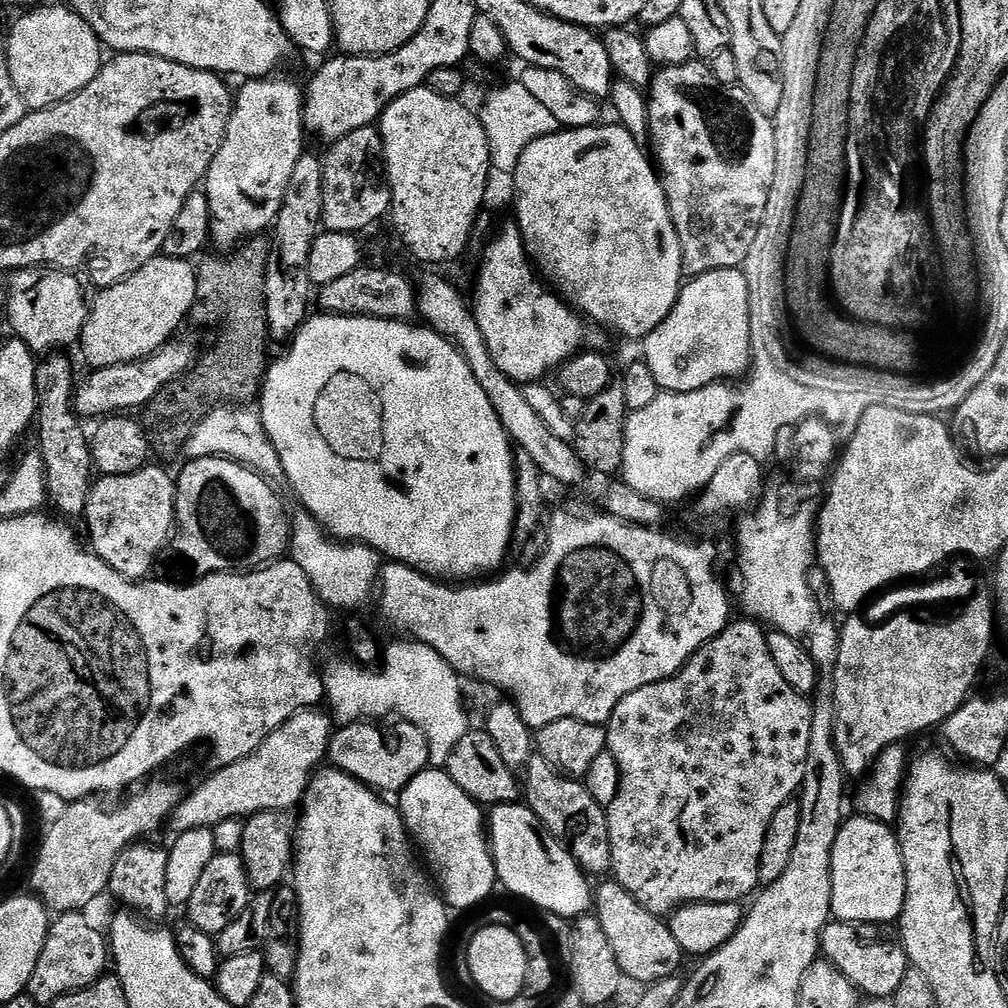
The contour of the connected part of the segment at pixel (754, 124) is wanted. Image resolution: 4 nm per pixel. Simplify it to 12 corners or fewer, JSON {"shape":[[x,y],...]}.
{"shape":[[704,62],[661,67],[650,148],[684,272],[740,268],[774,126]]}

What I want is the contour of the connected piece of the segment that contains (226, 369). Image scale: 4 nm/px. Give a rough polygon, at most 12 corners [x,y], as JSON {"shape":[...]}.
{"shape":[[269,241],[201,259],[200,324],[220,337],[142,412],[164,460],[268,372]]}

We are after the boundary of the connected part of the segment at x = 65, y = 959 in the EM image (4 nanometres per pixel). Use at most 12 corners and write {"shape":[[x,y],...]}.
{"shape":[[79,912],[51,921],[26,992],[42,1006],[105,975],[110,944]]}

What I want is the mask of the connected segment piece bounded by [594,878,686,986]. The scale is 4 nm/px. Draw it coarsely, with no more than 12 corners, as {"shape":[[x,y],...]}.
{"shape":[[615,879],[594,888],[594,915],[623,975],[676,976],[686,954],[667,923]]}

